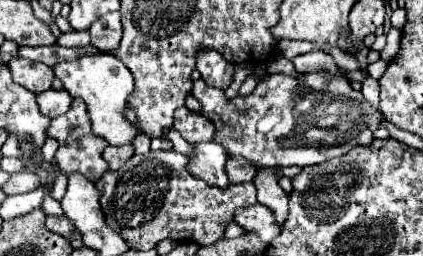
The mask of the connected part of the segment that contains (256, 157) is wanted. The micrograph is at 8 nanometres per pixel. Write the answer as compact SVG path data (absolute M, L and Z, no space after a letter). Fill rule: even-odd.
M326 70L324 72L308 72L308 74L302 74L298 78L294 76L286 76L286 74L272 74L272 76L266 76L264 80L258 82L258 86L254 88L254 92L246 98L240 98L236 96L232 102L226 100L224 92L222 90L216 90L214 86L208 86L202 78L194 82L194 88L192 88L192 96L200 100L202 108L204 108L204 116L210 118L216 126L216 142L220 142L228 156L244 156L248 158L258 170L256 170L256 188L258 188L258 202L268 206L274 216L276 216L276 222L278 224L284 224L286 216L288 216L288 194L280 188L278 184L278 178L276 178L276 170L278 168L286 168L286 166L310 166L310 164L320 164L320 162L326 162L328 160L328 150L332 148L332 158L336 156L342 156L346 154L350 148L354 146L370 146L372 140L374 140L374 130L380 128L384 116L378 108L374 108L370 102L366 102L366 98L362 96L362 92L356 92L352 90L350 86L350 80L344 78L344 76L334 76L334 74L328 74ZM332 104L346 104L346 116L342 112L338 112L338 118L340 118L340 144L328 144L330 140L324 140L320 134L320 126L324 120L330 120L326 114L328 114L328 106Z

